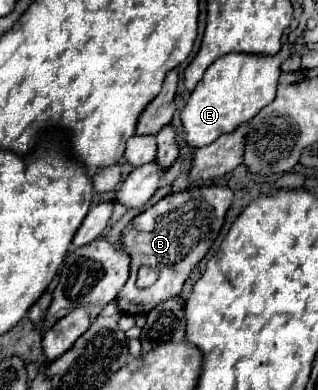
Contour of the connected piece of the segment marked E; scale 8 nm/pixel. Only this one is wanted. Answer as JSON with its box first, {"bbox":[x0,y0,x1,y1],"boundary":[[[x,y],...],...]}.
{"bbox":[182,44,292,146],"boundary":[[[284,44],[282,50],[274,56],[254,56],[254,54],[228,54],[216,60],[198,82],[196,90],[190,94],[184,110],[182,124],[186,130],[186,140],[190,146],[208,146],[218,136],[236,130],[242,122],[254,118],[266,104],[272,102],[276,94],[276,82],[280,76],[280,66],[292,54],[290,44]]]}

